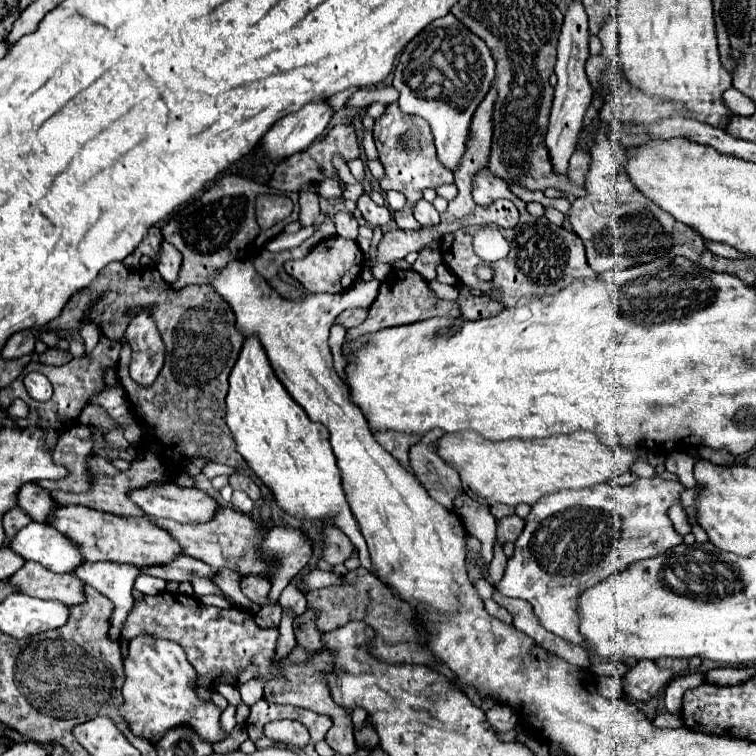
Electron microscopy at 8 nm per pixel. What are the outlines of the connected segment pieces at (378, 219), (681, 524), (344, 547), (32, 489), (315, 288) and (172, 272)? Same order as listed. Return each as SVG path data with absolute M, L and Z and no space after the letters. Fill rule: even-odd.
M367 194L357 200L357 208L371 226L387 226L391 222L391 212L387 206L377 206Z
M675 504L675 506L669 508L669 518L671 518L675 530L677 530L681 536L685 536L685 534L691 532L691 526L689 526L689 522L687 522L687 514L685 514L685 510L683 510L681 504Z
M331 526L325 528L325 550L323 550L325 562L329 562L331 566L343 564L345 560L351 558L353 550L355 550L355 546L341 530L335 530Z
M25 484L17 496L19 508L23 508L35 522L49 522L51 514L59 508L59 504L51 498L47 490L39 484Z
M331 236L331 238L325 238L319 244L315 244L315 248L311 248L311 252L305 258L301 258L301 260L287 260L283 264L283 268L307 292L339 294L339 292L349 290L357 282L363 262L365 262L365 256L359 250L355 240L347 240L347 238L341 238L341 236Z
M163 242L161 250L159 250L159 260L157 260L157 270L159 270L161 278L169 284L175 282L179 268L181 268L181 252L175 246L171 246L169 242Z

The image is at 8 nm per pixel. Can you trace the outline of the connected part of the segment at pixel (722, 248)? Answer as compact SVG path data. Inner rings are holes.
M703 238L703 241L706 247L716 255L723 256L729 259L751 258L750 255L743 254L742 252L735 250L735 248L729 245L713 242L705 238Z

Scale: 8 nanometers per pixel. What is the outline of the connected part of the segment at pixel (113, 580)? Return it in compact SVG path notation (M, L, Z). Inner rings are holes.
M85 562L73 574L105 594L115 604L115 610L111 614L111 626L123 628L123 622L133 608L132 592L135 578L141 576L141 570L137 566L117 562Z

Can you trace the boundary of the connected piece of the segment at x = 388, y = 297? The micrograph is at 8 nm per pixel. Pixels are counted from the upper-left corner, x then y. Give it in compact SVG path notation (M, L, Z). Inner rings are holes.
M391 268L389 276L379 286L379 294L377 294L373 306L369 308L367 318L359 326L347 330L345 342L351 342L351 340L355 340L355 338L359 338L363 334L377 332L377 330L389 328L389 326L413 324L413 322L421 322L421 320L427 320L427 318L433 318L433 316L459 318L461 310L459 310L457 302L447 302L447 300L437 298L433 294L433 290L429 288L429 282L421 274L417 274L415 270L397 270L397 268Z

